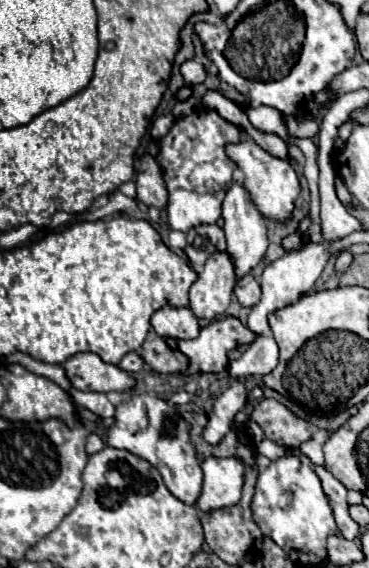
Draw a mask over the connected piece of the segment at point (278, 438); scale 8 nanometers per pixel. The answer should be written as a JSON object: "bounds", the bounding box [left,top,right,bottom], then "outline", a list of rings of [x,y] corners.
{"bounds":[253,398,313,446],"outline":[[[263,398],[253,408],[253,420],[263,428],[265,436],[279,446],[299,446],[313,436],[313,426],[307,420],[291,414],[273,398]]]}

